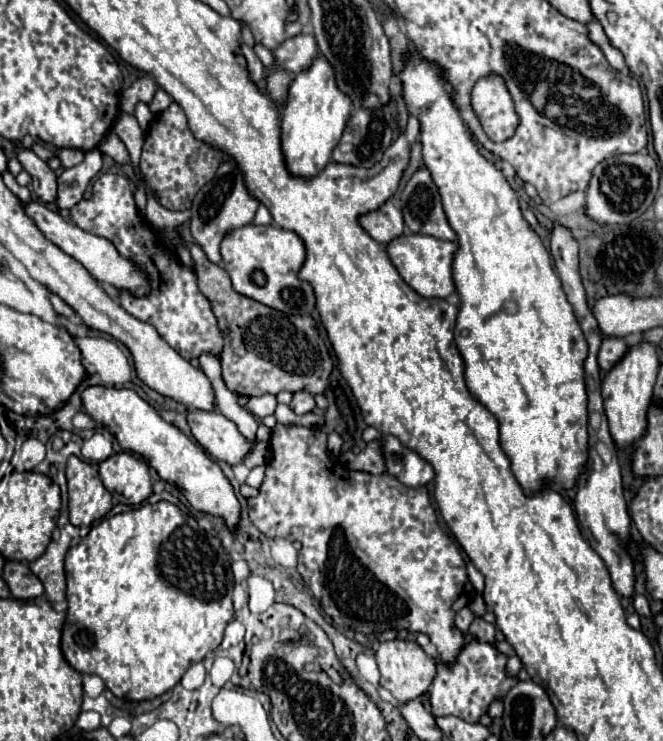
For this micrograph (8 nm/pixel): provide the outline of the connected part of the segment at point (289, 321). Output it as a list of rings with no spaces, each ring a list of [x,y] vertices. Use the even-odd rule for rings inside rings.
[[[182,238],[180,242],[192,254],[198,288],[210,300],[214,316],[226,318],[224,350],[220,352],[220,362],[222,380],[228,390],[240,396],[278,394],[282,390],[326,394],[330,388],[328,376],[332,372],[332,358],[324,340],[320,338],[316,322],[310,316],[290,316],[238,294],[230,286],[228,272],[222,266],[212,264],[198,244],[186,242]]]

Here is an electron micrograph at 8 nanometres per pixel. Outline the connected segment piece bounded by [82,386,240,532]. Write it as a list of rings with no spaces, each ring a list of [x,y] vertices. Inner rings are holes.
[[[90,386],[82,392],[84,410],[100,424],[104,424],[118,440],[124,450],[138,452],[148,464],[158,472],[158,476],[182,490],[192,508],[218,516],[224,520],[230,532],[236,532],[240,526],[240,502],[234,494],[230,480],[220,470],[204,448],[180,432],[174,424],[162,420],[162,416],[142,400],[134,390],[108,388],[108,386]]]

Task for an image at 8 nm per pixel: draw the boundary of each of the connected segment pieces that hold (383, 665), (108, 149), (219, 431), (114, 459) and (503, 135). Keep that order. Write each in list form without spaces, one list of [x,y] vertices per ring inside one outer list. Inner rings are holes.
[[[390,640],[380,644],[376,650],[376,662],[380,668],[380,686],[384,686],[400,704],[420,698],[428,692],[432,684],[432,676],[436,676],[436,662],[430,654],[422,650],[418,642],[412,640]]]
[[[108,132],[108,134],[106,134],[106,138],[104,138],[104,142],[98,146],[98,150],[100,150],[102,154],[108,154],[116,164],[126,164],[126,162],[130,160],[130,154],[128,154],[124,142],[122,142],[114,132]]]
[[[188,410],[186,420],[194,438],[218,460],[228,464],[242,462],[248,454],[250,444],[238,432],[236,424],[222,416],[220,412],[204,412],[204,410]]]
[[[128,452],[114,454],[100,462],[100,478],[112,494],[118,494],[130,506],[140,506],[152,494],[148,464]]]
[[[496,74],[484,76],[476,82],[472,90],[472,108],[484,132],[494,142],[504,142],[514,136],[516,124],[520,124],[512,96],[508,96],[504,80],[500,80]]]

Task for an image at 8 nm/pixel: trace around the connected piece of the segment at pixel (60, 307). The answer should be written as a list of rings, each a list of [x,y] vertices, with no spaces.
[[[52,294],[50,296],[50,300],[52,300],[52,306],[54,306],[54,310],[58,312],[58,314],[62,314],[62,316],[74,316],[74,310],[60,298],[60,296],[56,296],[56,294]]]

